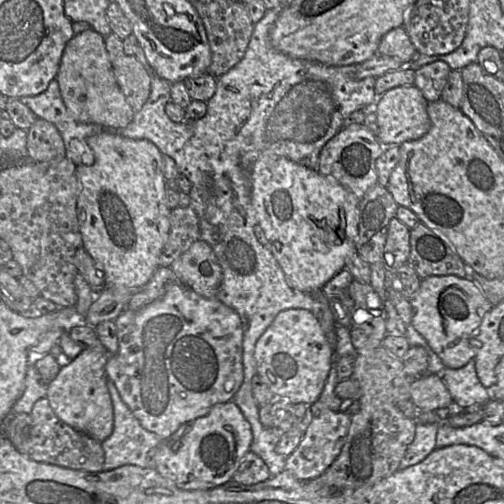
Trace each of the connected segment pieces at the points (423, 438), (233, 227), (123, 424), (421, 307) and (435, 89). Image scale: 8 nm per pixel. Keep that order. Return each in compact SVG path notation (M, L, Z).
M417 423L414 440L408 446L403 459L399 464L398 470L404 470L420 463L436 449L436 435L438 428L439 424L436 423Z
M282 4L266 9L263 18L254 24L244 57L217 78L216 92L207 101L207 112L201 119L176 123L169 118L165 107L171 101L172 83L156 72L151 74L149 98L141 110L135 112L131 123L123 129L77 122L64 104L56 78L50 81L42 93L18 98L37 118L55 125L63 139L66 157L76 165L92 165L95 157L87 139L101 132L110 132L153 142L162 155L174 159L180 173L189 179L189 206L194 209L199 220L200 240L212 247L222 268L223 278L216 298L234 309L242 323L243 381L232 401L250 423L250 451L266 463L270 478L285 470L288 456L276 451L285 432L278 428L267 428L259 419L259 407L252 394L252 378L257 374L255 345L279 312L306 309L317 318L319 304L309 293L289 286L270 249L256 238L254 226L258 221L252 204L250 170L259 155L266 150L317 170L322 148L342 129L345 118L378 99L375 93L377 77L357 79L356 65L327 66L292 58L275 49L270 40L270 30L282 10Z
M109 378L107 386L113 406L114 424L111 435L101 442L105 455L103 470L123 465L147 467L147 452L158 446L162 439L141 426Z
M454 275L430 276L421 280L419 290L409 299L412 325L427 341L446 368L465 366L479 349L475 334L493 305L470 279Z
M435 61L423 65L415 71L414 85L428 102L437 101L441 99L451 70L444 61Z

